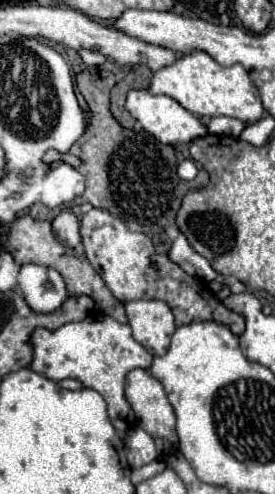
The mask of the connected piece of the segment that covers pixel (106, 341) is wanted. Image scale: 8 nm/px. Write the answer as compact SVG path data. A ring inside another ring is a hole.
M91 313L91 317L79 323L67 323L57 331L35 329L31 343L35 347L33 363L31 363L35 373L53 381L77 379L83 383L83 387L101 393L109 409L109 419L115 425L115 429L121 433L129 431L137 423L135 415L131 413L133 409L125 399L123 383L125 383L125 375L131 369L137 367L149 369L153 357L145 351L141 343L133 339L131 327L127 323L119 323L113 317L107 317L103 313Z

